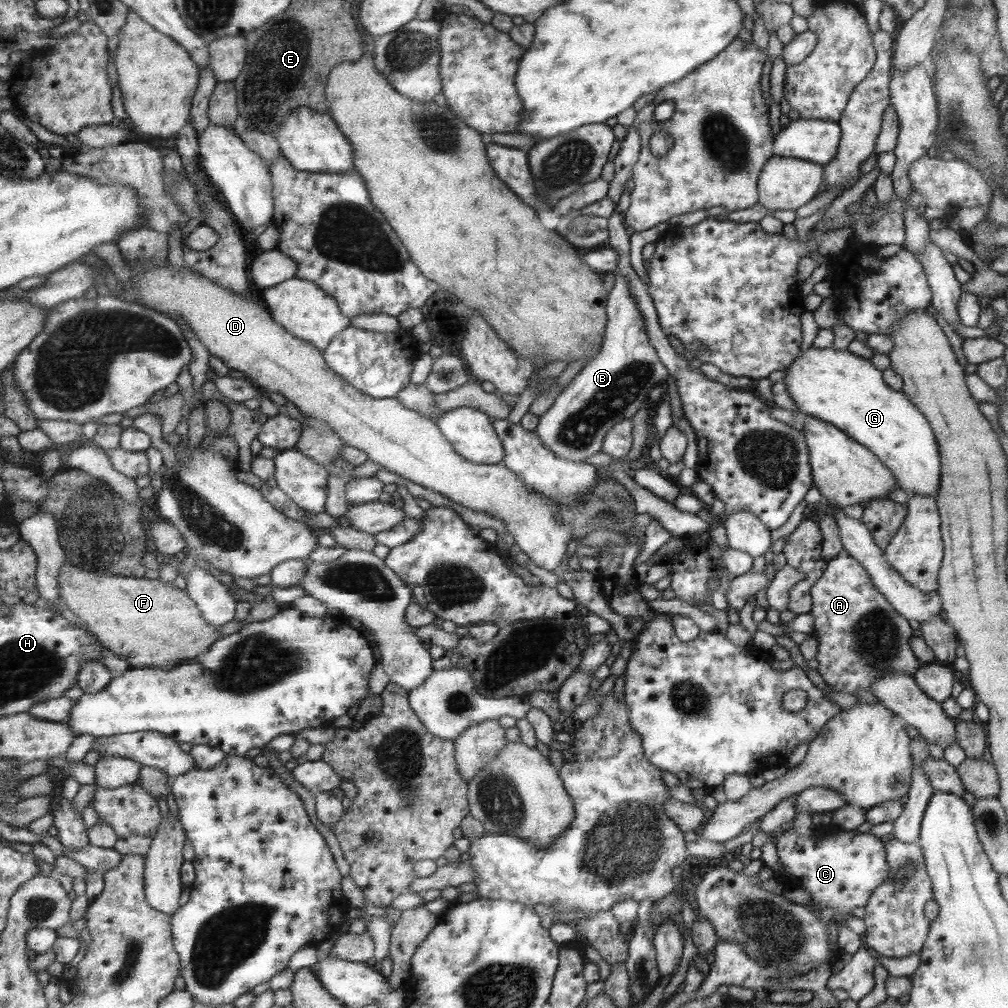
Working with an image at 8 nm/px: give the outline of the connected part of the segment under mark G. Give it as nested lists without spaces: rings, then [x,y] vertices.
[[[809,347],[803,350],[783,370],[782,376],[785,390],[799,413],[832,424],[837,430],[855,439],[861,446],[868,447],[892,472],[899,488],[907,494],[931,495],[934,498],[940,484],[940,453],[936,436],[928,425],[928,419],[912,405],[912,401],[901,391],[885,386],[883,381],[881,372],[875,369],[869,360],[854,355],[847,349],[837,350],[835,347]]]

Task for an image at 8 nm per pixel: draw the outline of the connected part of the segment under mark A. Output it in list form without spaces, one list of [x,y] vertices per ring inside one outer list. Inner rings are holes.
[[[841,549],[833,559],[827,562],[825,570],[810,588],[811,608],[808,612],[813,619],[811,636],[817,639],[817,673],[826,685],[836,692],[855,695],[859,690],[870,690],[875,675],[903,673],[913,675],[919,666],[915,656],[909,650],[911,628],[907,619],[902,616],[887,599],[878,591],[867,571],[857,559]]]

